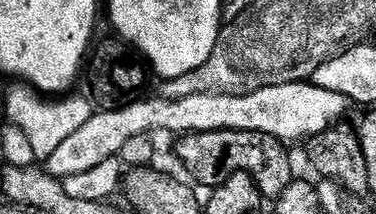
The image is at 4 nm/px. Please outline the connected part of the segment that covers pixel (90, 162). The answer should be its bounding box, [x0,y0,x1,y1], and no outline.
[44,81,351,179]

